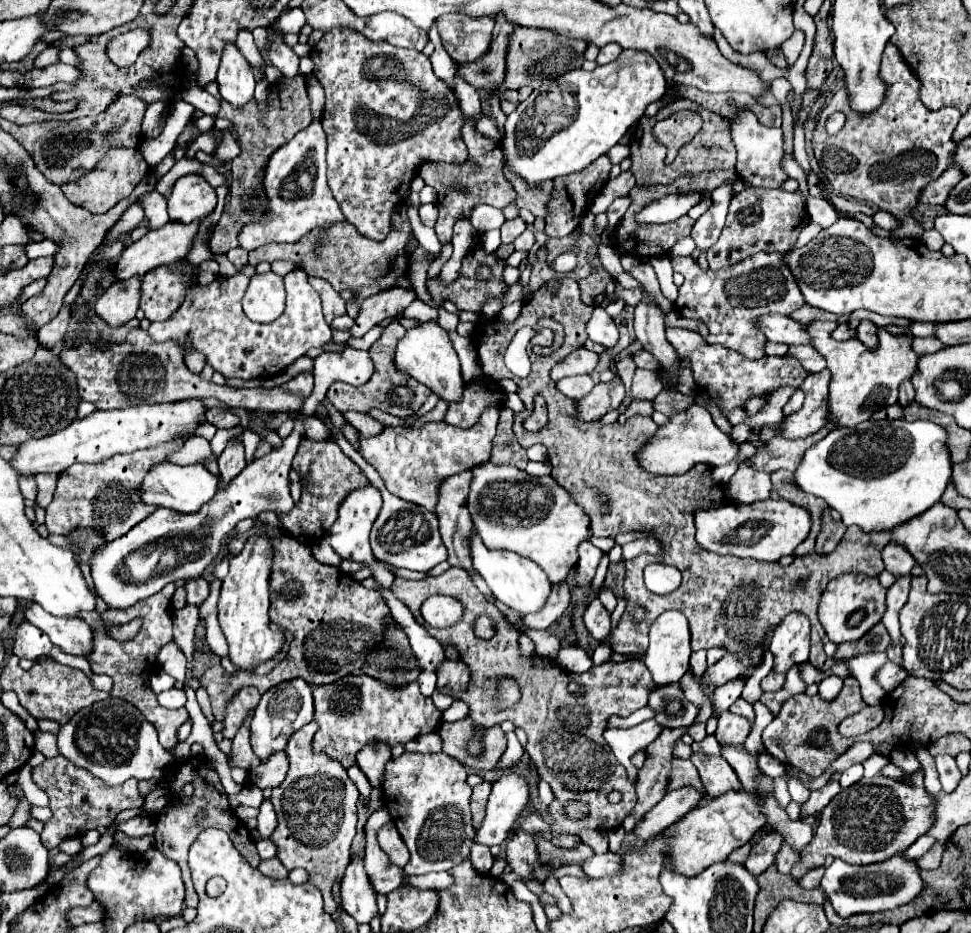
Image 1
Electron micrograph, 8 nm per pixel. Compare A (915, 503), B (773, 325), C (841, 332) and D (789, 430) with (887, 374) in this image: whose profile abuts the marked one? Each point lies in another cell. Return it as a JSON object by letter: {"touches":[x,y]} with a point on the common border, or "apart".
{"A":{"touches":[853,425]},"B":{"touches":[809,333]},"C":{"touches":[840,341]},"D":{"touches":[828,394]}}

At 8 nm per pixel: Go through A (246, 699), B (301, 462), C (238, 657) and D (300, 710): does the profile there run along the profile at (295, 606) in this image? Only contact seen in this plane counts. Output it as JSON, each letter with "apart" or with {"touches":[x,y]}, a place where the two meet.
{"A":{"touches":[236,692]},"B":{"touches":[299,541]},"C":{"touches":[270,580]},"D":{"touches":[286,680]}}

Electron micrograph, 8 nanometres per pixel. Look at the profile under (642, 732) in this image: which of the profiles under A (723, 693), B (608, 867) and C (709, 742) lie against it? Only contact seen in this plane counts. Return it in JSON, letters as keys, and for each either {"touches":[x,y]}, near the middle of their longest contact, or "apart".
{"A":"apart","B":"apart","C":"apart"}

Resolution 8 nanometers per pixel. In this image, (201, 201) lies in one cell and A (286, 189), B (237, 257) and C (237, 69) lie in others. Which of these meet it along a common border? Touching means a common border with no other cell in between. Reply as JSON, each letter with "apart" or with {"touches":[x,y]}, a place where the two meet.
{"A":"apart","B":"apart","C":"apart"}

